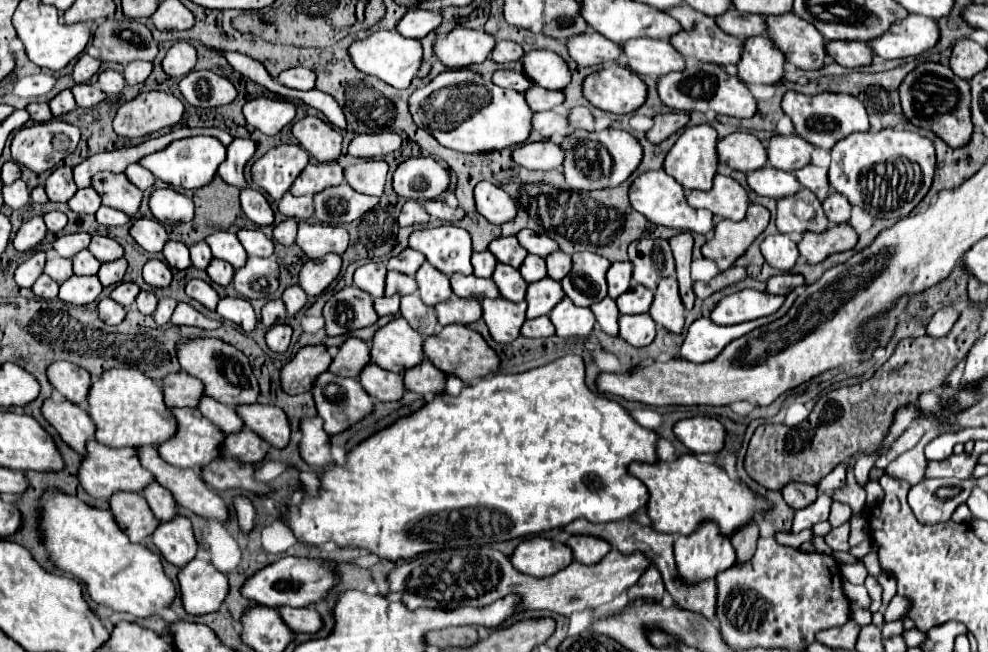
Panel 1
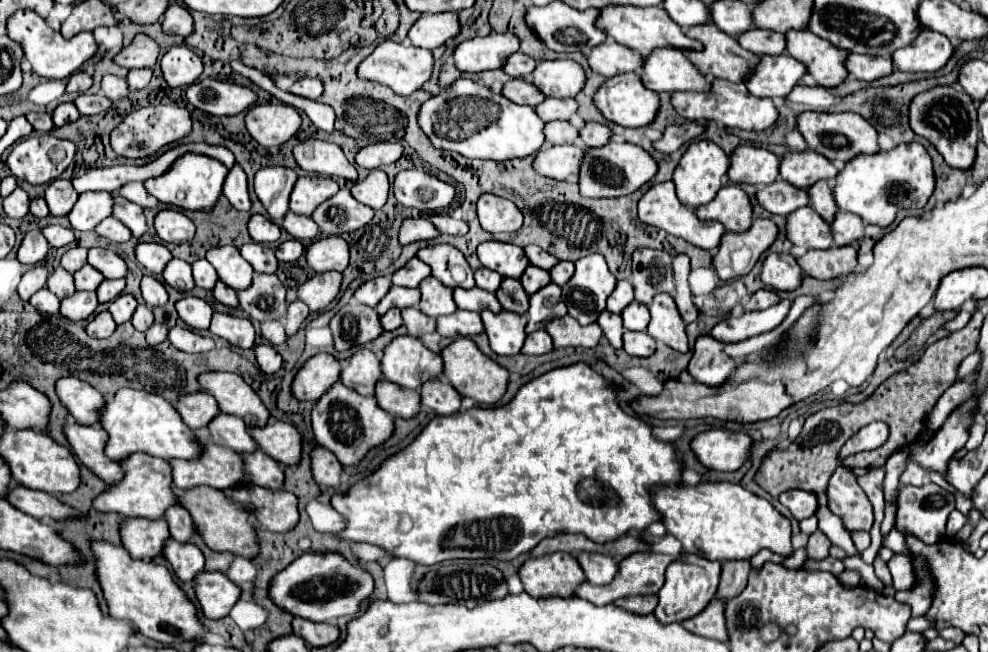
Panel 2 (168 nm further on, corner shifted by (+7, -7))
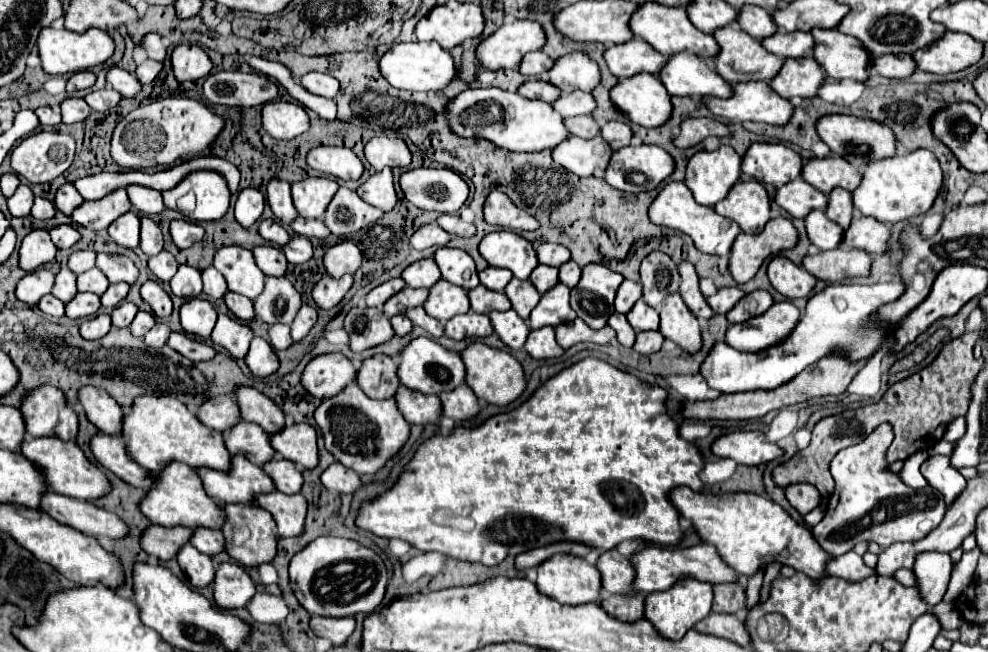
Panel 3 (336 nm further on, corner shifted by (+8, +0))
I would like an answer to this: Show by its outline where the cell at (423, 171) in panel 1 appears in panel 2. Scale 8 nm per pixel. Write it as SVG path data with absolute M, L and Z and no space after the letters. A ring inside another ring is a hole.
M404 170L394 178L394 196L406 208L438 212L454 202L456 188L428 172Z

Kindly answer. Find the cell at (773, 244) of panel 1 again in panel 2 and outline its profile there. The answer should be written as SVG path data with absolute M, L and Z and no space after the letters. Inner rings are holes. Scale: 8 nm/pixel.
M768 254L762 264L762 282L772 290L792 292L802 286L802 270L790 254Z

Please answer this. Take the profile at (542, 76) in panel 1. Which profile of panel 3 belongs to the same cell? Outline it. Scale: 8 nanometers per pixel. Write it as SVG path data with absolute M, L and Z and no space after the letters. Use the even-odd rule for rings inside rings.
M573 51L555 59L553 69L549 69L545 77L563 93L571 93L575 89L593 91L601 79L597 63L581 51Z

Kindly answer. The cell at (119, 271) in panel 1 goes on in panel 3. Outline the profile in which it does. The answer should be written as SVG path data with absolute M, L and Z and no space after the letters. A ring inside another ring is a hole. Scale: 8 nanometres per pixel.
M125 283L109 285L107 291L101 295L103 307L115 307L117 303L121 303L127 297L127 291L129 291L129 285L125 285Z

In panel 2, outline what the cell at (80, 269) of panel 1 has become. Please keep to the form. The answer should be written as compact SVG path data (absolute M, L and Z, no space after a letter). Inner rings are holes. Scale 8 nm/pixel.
M86 264L74 274L74 280L76 280L76 290L96 290L104 280L104 276L96 268Z

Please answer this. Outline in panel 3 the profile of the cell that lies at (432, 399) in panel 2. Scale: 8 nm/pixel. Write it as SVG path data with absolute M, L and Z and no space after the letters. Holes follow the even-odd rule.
M461 385L449 393L439 393L439 399L443 403L443 413L455 421L473 419L479 411L477 397L467 385Z

